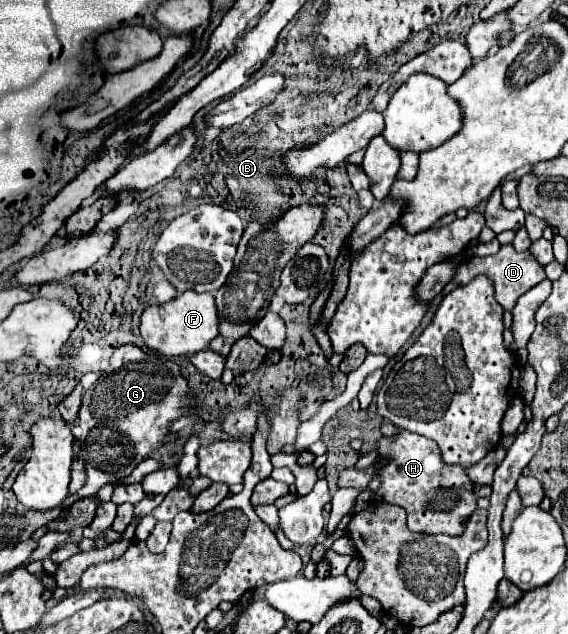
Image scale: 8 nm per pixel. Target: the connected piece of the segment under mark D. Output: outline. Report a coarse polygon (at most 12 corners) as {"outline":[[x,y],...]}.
{"outline":[[510,244],[498,254],[470,258],[452,280],[468,284],[484,274],[494,296],[512,310],[524,292],[546,278],[530,250]]}

